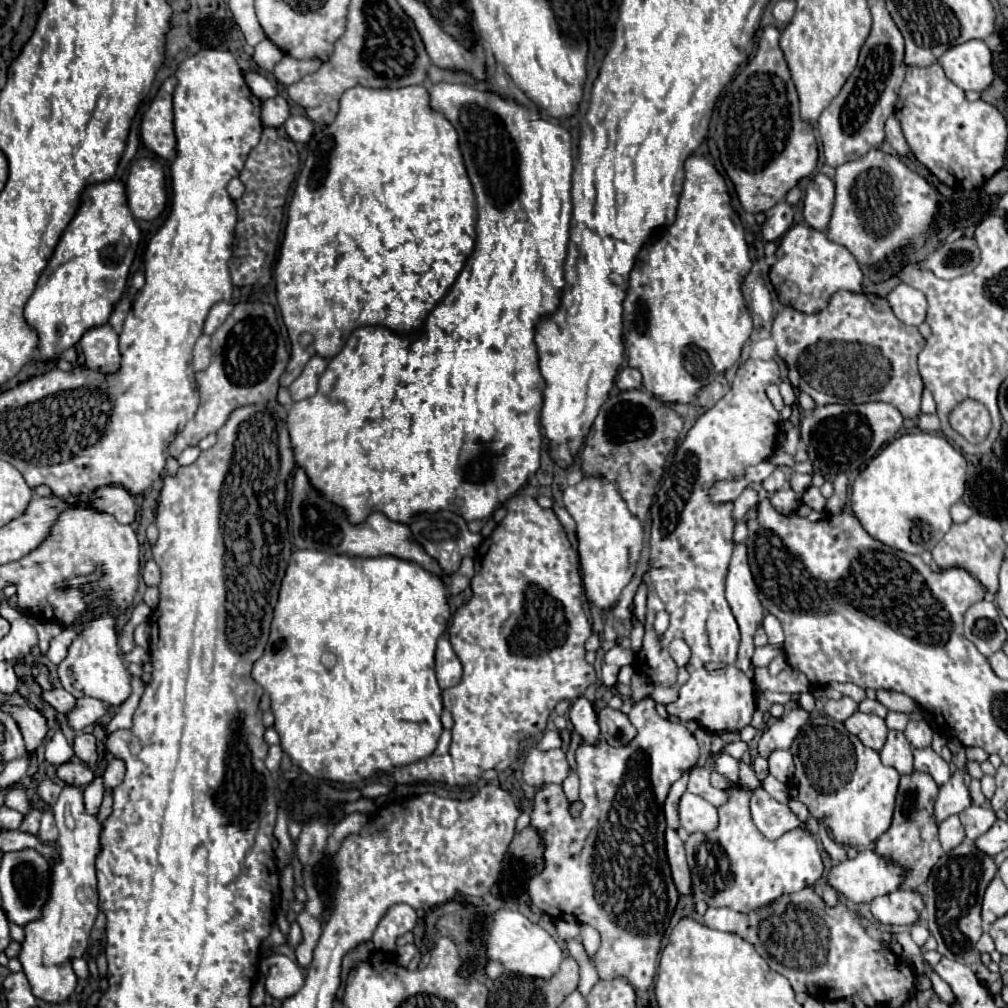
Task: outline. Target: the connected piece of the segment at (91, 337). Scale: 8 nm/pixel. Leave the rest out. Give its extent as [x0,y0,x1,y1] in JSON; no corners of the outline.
[82,325,120,375]

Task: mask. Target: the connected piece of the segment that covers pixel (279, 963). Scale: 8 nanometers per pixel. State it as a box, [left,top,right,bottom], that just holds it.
[260,953,304,1001]

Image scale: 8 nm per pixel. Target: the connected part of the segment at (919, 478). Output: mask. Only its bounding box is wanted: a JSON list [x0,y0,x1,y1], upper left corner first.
[852,433,966,555]

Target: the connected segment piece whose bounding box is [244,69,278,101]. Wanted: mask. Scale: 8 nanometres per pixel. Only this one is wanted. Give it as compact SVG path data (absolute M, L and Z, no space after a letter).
M248 69L248 71L244 71L244 79L246 79L246 83L248 83L248 87L252 89L252 93L258 97L258 99L268 99L268 97L274 97L278 91L276 91L276 87L264 77L264 75L260 75L258 71L254 71L254 69Z

